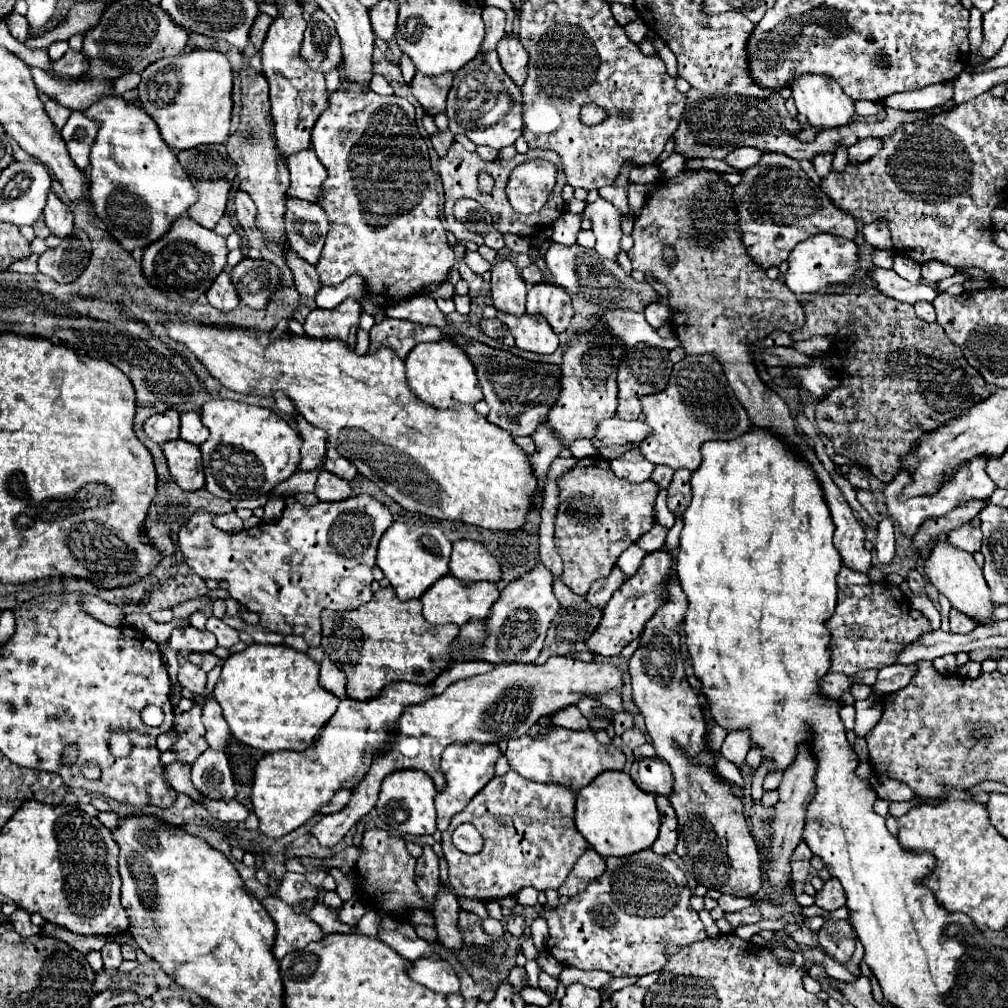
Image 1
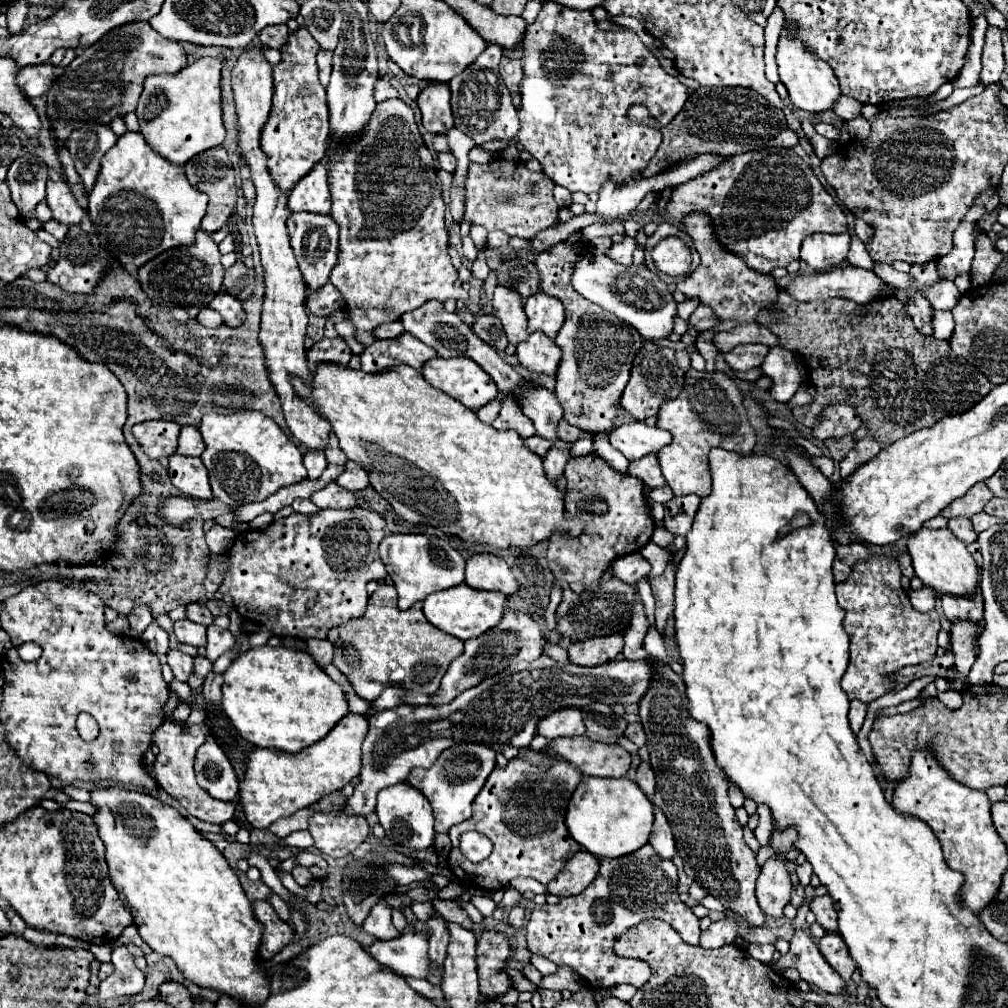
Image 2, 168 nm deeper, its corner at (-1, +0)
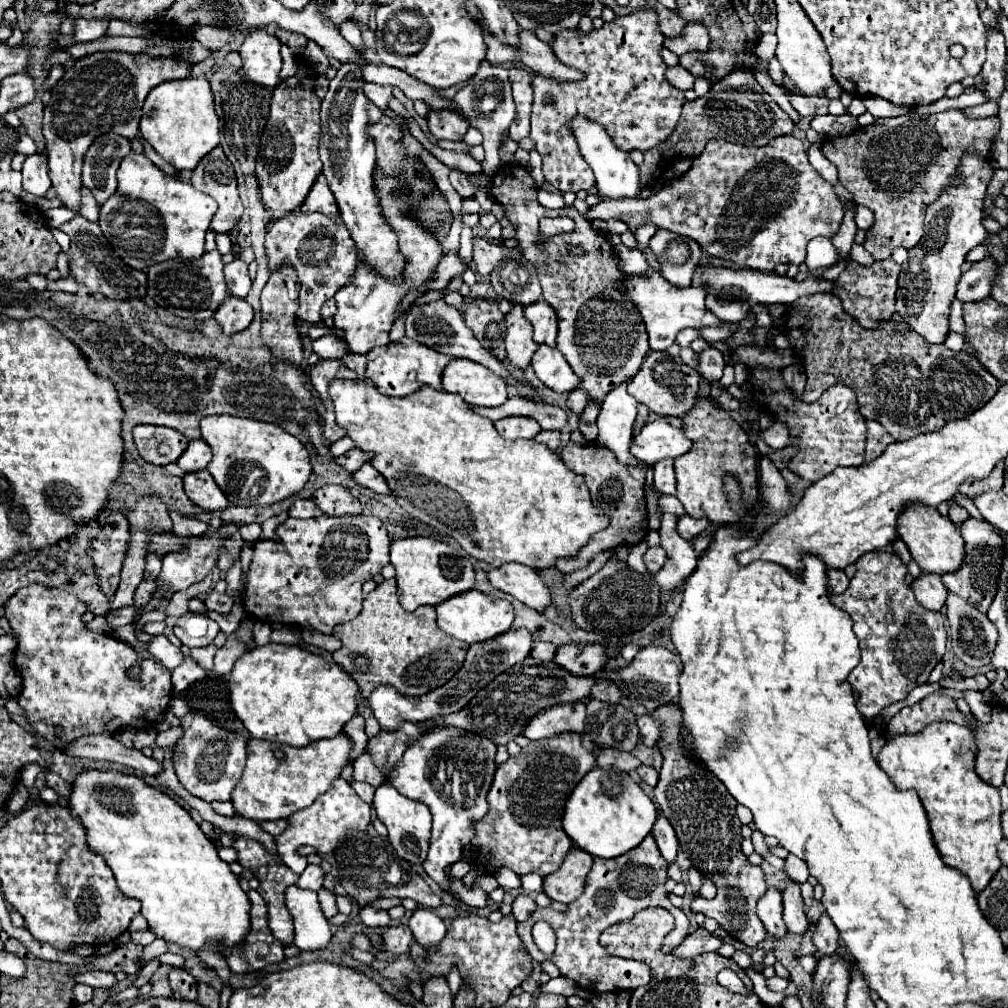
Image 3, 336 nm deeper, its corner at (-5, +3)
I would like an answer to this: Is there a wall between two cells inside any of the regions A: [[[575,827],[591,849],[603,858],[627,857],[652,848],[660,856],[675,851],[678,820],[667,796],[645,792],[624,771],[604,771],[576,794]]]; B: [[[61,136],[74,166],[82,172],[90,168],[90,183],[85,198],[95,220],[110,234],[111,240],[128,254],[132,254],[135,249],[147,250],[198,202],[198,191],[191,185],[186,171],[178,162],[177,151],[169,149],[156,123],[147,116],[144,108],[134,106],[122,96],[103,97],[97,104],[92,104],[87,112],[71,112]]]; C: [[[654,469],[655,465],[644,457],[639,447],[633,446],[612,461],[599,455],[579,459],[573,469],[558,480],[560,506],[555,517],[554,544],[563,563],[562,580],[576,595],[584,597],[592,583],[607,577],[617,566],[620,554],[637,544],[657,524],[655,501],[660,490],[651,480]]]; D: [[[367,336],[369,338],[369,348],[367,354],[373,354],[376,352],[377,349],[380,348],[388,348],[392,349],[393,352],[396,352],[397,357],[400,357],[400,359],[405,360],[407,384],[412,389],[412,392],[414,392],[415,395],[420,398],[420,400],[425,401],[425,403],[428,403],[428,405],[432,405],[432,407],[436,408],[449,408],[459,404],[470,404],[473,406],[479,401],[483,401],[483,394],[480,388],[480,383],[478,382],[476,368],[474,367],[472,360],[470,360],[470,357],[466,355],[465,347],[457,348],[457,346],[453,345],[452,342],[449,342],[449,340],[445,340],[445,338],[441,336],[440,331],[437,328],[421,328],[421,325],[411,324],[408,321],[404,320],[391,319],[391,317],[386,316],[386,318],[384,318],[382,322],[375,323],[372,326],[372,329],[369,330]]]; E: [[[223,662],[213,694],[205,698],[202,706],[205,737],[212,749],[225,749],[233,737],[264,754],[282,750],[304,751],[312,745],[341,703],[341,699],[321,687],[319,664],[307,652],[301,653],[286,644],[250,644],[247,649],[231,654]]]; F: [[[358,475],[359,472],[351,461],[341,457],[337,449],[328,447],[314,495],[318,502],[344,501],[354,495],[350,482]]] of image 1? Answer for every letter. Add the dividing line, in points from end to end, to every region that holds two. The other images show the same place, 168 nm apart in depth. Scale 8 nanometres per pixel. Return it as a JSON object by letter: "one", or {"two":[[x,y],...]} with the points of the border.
{"A":{"two":[[655,795],[654,802],[660,824],[657,836],[652,842],[651,847]]},"B":{"two":[[83,114],[91,118],[99,126],[94,144],[90,148],[89,167]]},"C":{"two":[[609,461],[611,470],[623,480],[635,483],[650,480]]},"D":{"two":[[442,339],[419,343],[405,359]]},"E":{"two":[[213,694],[222,715],[232,736]]},"F":{"two":[[323,470],[328,470],[349,482]]}}

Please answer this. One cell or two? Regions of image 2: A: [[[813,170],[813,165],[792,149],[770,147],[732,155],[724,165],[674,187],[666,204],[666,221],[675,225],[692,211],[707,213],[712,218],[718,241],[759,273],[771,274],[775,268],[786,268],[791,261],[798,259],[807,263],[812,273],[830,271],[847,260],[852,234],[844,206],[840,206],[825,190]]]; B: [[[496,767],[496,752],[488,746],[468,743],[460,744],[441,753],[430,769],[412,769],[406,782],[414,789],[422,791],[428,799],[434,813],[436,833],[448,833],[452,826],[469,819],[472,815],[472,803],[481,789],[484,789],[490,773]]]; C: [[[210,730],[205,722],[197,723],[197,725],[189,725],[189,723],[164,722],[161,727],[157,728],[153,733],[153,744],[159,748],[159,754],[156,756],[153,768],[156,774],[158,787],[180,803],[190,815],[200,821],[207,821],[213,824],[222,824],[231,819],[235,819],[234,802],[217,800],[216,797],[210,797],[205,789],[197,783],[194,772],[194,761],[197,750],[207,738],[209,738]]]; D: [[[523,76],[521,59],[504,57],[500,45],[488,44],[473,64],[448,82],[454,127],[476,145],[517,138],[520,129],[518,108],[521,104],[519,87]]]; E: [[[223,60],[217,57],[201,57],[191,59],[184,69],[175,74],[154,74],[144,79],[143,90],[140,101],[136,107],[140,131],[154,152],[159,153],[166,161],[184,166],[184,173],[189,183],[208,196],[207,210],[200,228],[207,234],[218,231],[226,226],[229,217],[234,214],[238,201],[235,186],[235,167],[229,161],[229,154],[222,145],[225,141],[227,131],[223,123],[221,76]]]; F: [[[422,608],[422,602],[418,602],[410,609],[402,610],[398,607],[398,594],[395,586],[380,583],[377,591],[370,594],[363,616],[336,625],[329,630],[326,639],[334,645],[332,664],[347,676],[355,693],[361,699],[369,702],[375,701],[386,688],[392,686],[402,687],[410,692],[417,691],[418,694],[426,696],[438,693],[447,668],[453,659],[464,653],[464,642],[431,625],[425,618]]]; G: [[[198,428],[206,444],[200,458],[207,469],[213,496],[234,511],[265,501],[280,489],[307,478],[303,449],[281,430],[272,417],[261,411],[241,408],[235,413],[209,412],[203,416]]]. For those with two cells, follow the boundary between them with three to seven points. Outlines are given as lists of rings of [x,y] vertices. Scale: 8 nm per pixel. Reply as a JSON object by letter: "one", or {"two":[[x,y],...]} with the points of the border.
{"A":{"two":[[848,232],[829,233],[817,231],[809,234],[800,244],[800,259]]},"B":"one","C":"one","D":{"two":[[502,55],[498,71],[510,94],[512,103],[517,108]]},"E":{"two":[[220,146],[213,146],[199,152],[184,165]]},"F":"one","G":"one"}

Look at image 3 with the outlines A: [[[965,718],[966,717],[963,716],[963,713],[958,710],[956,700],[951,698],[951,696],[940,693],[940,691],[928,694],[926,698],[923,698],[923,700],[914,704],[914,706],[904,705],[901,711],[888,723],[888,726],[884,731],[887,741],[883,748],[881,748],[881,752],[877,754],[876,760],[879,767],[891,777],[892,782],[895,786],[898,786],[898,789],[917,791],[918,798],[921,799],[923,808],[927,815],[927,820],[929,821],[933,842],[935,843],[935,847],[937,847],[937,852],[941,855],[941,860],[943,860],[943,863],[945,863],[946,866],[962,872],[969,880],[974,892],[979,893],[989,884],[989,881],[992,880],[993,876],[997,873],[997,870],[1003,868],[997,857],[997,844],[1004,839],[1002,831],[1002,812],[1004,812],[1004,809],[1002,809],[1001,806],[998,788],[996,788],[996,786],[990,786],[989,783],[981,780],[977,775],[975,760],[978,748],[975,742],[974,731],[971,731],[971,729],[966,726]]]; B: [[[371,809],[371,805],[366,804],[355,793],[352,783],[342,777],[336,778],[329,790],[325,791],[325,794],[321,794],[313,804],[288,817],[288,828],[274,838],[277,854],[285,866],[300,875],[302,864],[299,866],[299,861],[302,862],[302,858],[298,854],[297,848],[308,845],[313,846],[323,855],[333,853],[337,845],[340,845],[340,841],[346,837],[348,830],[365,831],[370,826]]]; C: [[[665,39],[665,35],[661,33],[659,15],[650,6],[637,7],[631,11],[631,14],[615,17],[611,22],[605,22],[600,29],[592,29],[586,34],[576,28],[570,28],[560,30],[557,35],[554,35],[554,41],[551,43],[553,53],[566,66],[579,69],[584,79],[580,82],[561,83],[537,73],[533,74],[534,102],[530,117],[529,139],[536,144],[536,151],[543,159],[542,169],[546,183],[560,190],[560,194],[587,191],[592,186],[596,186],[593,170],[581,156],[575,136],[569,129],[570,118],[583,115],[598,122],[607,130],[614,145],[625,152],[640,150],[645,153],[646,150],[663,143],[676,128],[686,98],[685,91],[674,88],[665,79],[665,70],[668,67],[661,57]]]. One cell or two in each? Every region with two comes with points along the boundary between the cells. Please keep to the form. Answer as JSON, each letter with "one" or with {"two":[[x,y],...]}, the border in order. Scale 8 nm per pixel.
{"A":{"two":[[965,725],[947,720],[937,720],[914,733],[898,733],[886,739]]},"B":"one","C":"one"}

